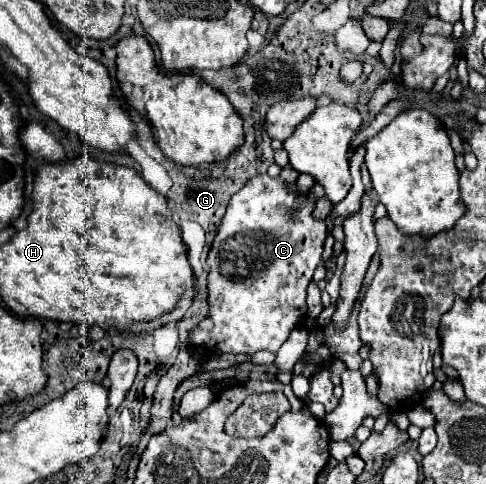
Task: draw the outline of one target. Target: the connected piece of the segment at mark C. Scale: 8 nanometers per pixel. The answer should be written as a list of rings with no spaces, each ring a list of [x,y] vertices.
[[[268,174],[264,176],[256,176],[252,178],[238,194],[232,196],[228,208],[226,208],[226,214],[218,226],[218,232],[216,232],[216,238],[210,246],[210,252],[208,252],[208,264],[210,264],[210,276],[208,276],[208,302],[210,302],[210,320],[212,320],[212,330],[202,330],[202,328],[194,328],[190,332],[190,340],[198,346],[206,346],[206,348],[212,348],[216,352],[236,352],[236,354],[256,354],[260,350],[268,350],[268,352],[278,352],[278,348],[288,340],[290,332],[294,328],[298,328],[304,318],[306,318],[306,288],[308,284],[312,282],[312,274],[320,262],[320,256],[322,256],[322,244],[324,244],[324,238],[326,238],[326,224],[324,220],[316,220],[312,216],[314,212],[314,206],[316,206],[316,196],[312,192],[300,192],[296,184],[286,184],[280,176],[272,178]]]

